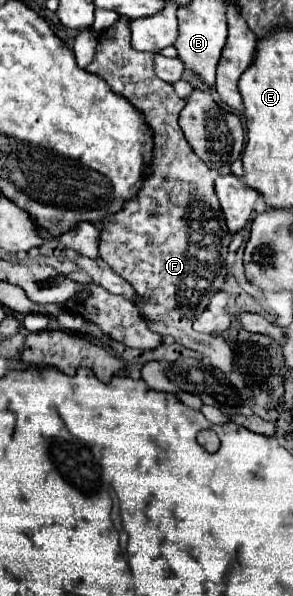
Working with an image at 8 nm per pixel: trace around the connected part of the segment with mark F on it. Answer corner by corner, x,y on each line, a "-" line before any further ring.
120,16
114,26
98,36
96,56
86,70
104,78
112,92
130,100
146,116
154,130
154,160
138,196
128,200
118,214
104,220
100,258
134,286
142,298
138,310
150,330
170,334
178,344
200,352
214,368
230,374
234,370
230,344
222,336
194,332
192,324
226,278
226,256
232,238
214,194
214,176
194,154
178,126
184,100
154,74
154,54
132,48
129,20

